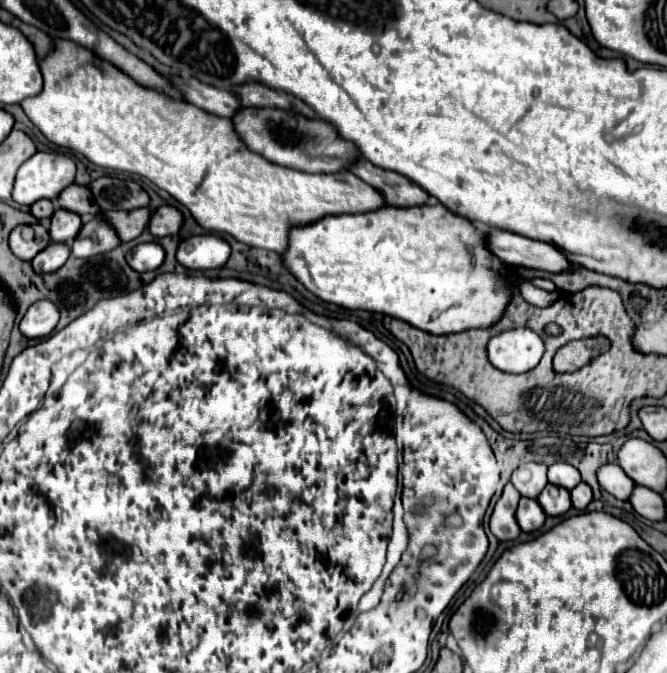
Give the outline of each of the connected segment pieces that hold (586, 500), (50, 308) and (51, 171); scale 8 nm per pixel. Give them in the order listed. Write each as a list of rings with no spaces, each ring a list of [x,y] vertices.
[[[580,482],[570,494],[572,494],[572,506],[578,510],[586,510],[586,506],[592,502],[592,490],[584,482]]]
[[[38,300],[24,314],[20,322],[20,332],[26,338],[44,338],[56,328],[58,318],[60,318],[60,312],[50,300]]]
[[[36,152],[16,172],[12,200],[32,206],[40,198],[56,200],[56,196],[74,182],[76,164],[58,152]]]

